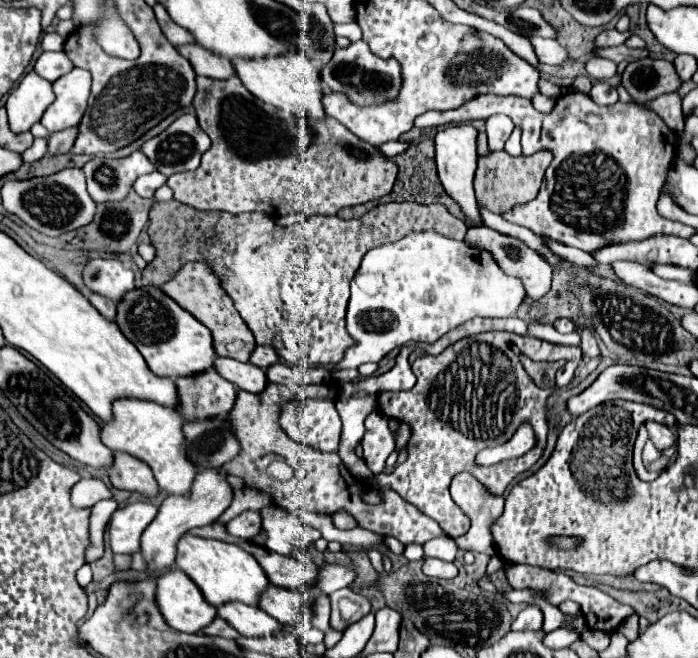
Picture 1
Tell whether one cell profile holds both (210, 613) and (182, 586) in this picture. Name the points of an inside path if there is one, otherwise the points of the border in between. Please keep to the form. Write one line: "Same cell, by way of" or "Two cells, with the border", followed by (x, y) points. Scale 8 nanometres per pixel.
Same cell, by way of (189, 602)

